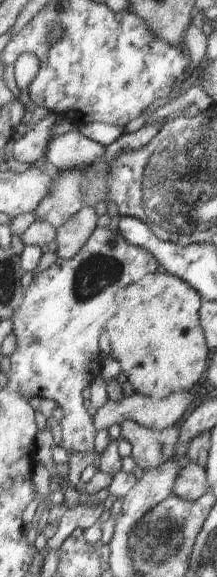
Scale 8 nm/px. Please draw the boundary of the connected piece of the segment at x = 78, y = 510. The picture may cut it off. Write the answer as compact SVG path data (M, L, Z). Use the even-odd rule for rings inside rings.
M82 505L71 509L67 509L57 528L57 533L53 538L48 540L44 552L47 554L49 548L60 548L61 544L74 532L76 529L85 531L95 525L101 514L104 512L103 505Z

